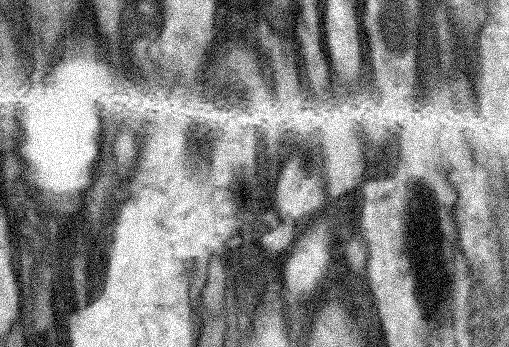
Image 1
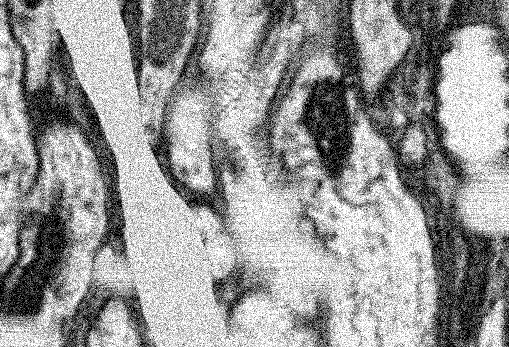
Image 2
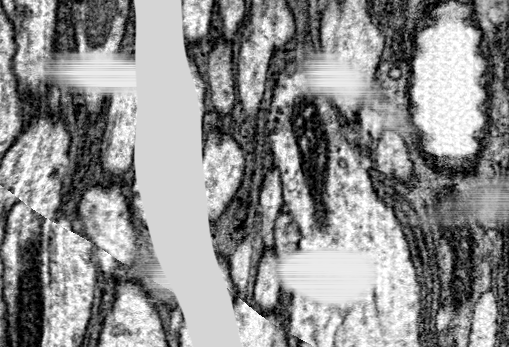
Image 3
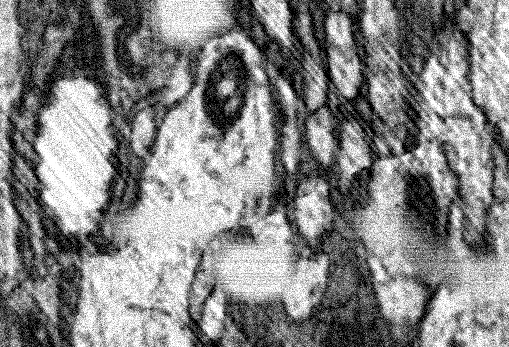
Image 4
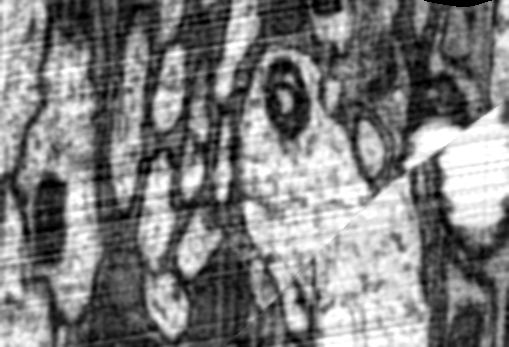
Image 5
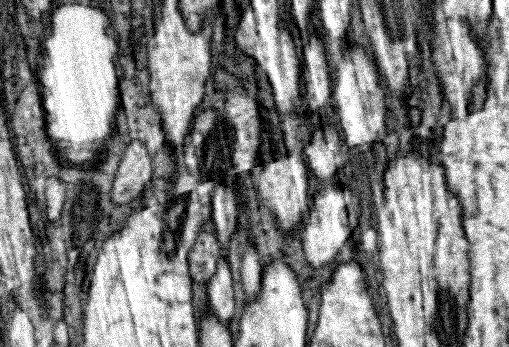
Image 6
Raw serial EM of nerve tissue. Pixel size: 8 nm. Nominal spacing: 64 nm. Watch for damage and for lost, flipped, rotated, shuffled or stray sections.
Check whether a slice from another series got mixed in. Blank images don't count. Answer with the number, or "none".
none

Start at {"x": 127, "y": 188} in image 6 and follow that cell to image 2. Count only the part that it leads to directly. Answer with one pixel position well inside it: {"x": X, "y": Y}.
{"x": 415, "y": 152}

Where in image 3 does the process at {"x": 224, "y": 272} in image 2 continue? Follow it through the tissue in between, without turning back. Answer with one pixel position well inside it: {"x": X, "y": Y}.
{"x": 106, "y": 214}

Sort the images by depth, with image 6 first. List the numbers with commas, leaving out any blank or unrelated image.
6, 3, 2, 1, 4, 5

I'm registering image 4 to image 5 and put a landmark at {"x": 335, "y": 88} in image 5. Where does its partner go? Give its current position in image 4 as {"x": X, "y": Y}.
{"x": 178, "y": 67}

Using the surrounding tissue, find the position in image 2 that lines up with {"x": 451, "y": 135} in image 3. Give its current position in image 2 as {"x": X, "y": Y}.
{"x": 475, "y": 134}

